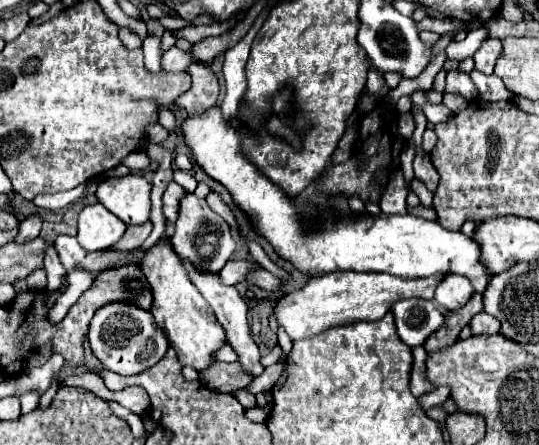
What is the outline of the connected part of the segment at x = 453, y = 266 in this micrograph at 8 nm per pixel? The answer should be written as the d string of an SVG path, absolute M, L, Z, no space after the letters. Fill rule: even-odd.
M208 109L202 115L190 115L184 123L182 123L182 133L186 137L186 145L190 147L190 151L194 153L198 165L216 181L220 181L234 197L234 201L252 217L252 223L256 227L256 231L266 237L274 249L278 251L280 257L292 261L292 265L304 273L310 275L326 275L332 271L382 271L382 273L390 273L390 275L398 275L398 277L406 277L406 279L420 279L420 277L430 277L436 273L458 273L464 275L472 281L474 289L478 293L484 293L486 285L488 285L488 269L486 265L480 261L480 247L474 239L466 237L462 231L450 231L444 229L438 221L428 221L422 217L414 217L414 215L360 215L360 217L348 217L342 219L338 223L324 223L324 227L320 227L318 231L306 231L298 219L298 209L294 205L294 201L282 193L268 177L264 177L260 171L256 171L256 167L244 159L242 151L240 151L240 135L236 133L236 129L228 127L222 121L222 115L218 109Z

